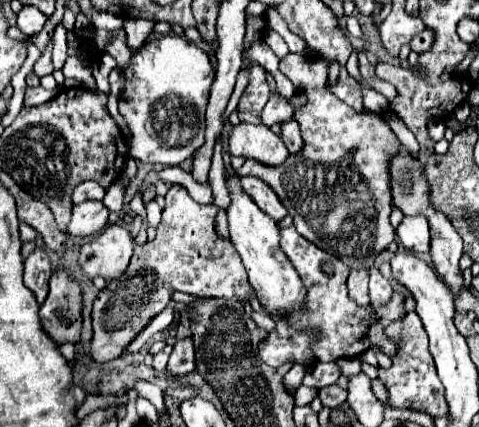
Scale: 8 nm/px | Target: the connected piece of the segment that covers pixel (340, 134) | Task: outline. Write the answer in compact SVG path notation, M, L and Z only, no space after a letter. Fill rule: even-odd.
M288 53L284 59L280 59L280 71L292 81L294 95L298 93L306 99L306 103L296 107L294 111L294 119L300 123L300 135L304 145L298 153L290 153L288 159L280 163L280 167L264 165L256 159L246 159L246 163L238 169L238 175L254 175L266 181L294 219L296 231L312 241L316 247L324 249L330 255L336 255L340 261L344 261L348 269L372 269L374 259L396 237L396 231L390 225L390 163L400 153L400 141L382 115L374 111L358 113L330 91L330 87L326 85L328 65L324 61L308 59L298 53Z

